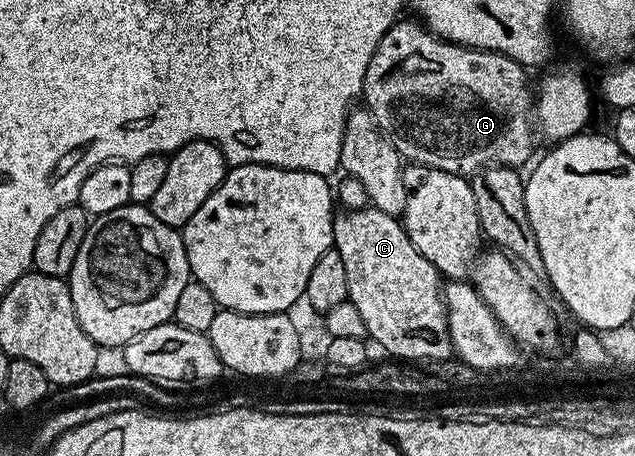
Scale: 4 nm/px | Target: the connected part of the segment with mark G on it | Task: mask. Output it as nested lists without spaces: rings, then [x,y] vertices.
[[[398,19],[383,35],[383,39],[379,39],[379,47],[375,47],[375,55],[371,55],[371,63],[367,63],[367,71],[361,84],[361,97],[363,102],[365,101],[364,108],[369,111],[393,148],[398,150],[406,162],[435,167],[439,171],[448,173],[457,173],[466,179],[494,165],[521,167],[521,164],[533,153],[533,141],[529,136],[535,133],[534,126],[531,124],[531,85],[529,89],[529,77],[525,74],[528,73],[526,66],[520,65],[515,59],[502,53],[493,53],[490,49],[471,49],[468,45],[454,45],[453,42],[444,41],[442,37],[426,29],[420,20],[405,20]]]

